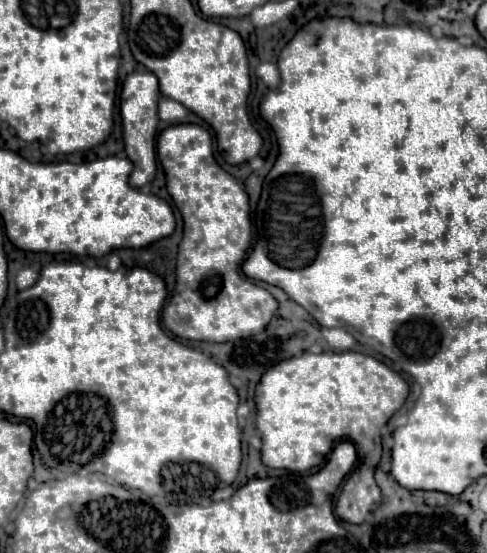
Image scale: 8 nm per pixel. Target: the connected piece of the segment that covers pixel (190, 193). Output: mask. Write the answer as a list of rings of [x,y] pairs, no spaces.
[[[176,124],[160,132],[158,160],[166,174],[166,190],[184,220],[184,236],[176,258],[176,296],[164,306],[164,328],[184,340],[230,342],[266,328],[278,302],[240,274],[250,246],[248,196],[212,156],[212,138],[196,124]]]

